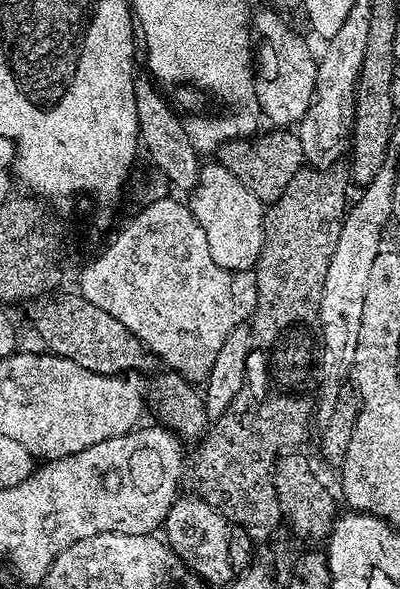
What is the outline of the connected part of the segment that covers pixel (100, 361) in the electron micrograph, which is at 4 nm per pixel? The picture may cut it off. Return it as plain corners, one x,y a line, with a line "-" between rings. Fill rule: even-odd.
78,293
58,295
40,298
31,311
31,323
50,354
65,357
81,365
81,369
102,375
142,372
149,352
139,338
131,335
129,329
117,321
117,317
109,317
105,309
97,309
97,305
85,301

